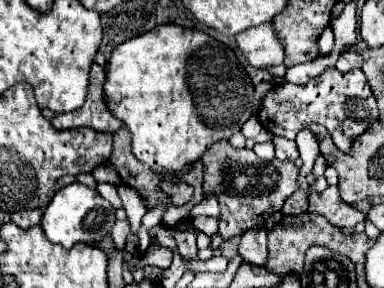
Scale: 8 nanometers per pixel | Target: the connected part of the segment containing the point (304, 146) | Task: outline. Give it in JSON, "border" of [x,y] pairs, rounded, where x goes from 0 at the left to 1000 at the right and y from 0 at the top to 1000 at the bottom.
{"border":[[[789,444],[789,451],[773,465],[768,493],[773,493],[773,514],[779,514],[779,542],[784,542],[784,556],[789,556],[784,604],[779,604],[779,653],[799,660],[805,639],[799,639],[799,625],[794,625],[794,604],[810,597],[815,563],[820,563],[820,549],[831,542],[831,493],[826,493],[820,465],[810,465],[799,444]]]}

